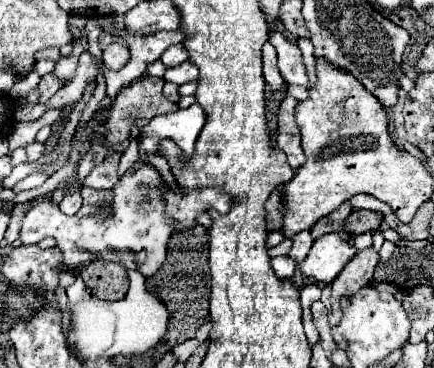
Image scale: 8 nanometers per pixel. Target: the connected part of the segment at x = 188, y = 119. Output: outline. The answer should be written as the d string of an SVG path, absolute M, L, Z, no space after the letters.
M199 103L179 109L175 113L165 113L153 117L147 125L143 125L139 133L139 157L129 167L135 171L139 165L151 165L147 155L159 155L159 145L165 139L171 139L181 149L181 163L185 163L195 149L195 141L207 121L207 115Z

